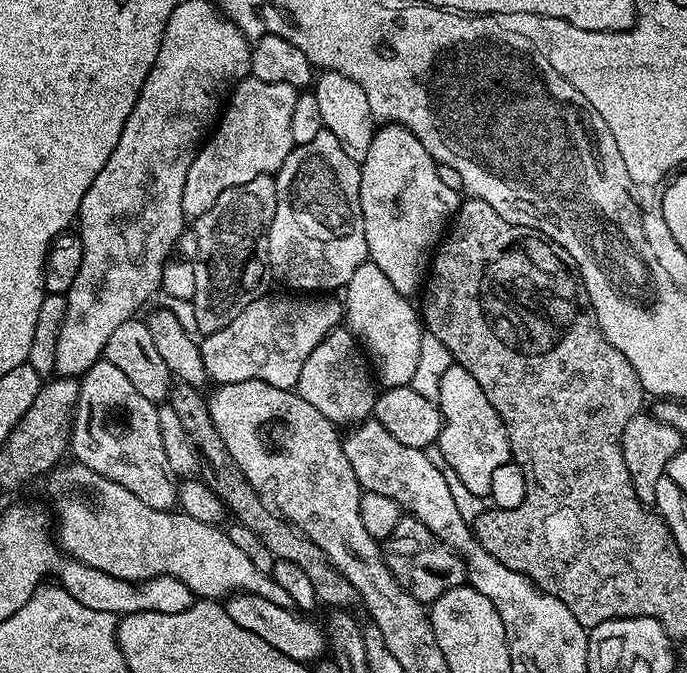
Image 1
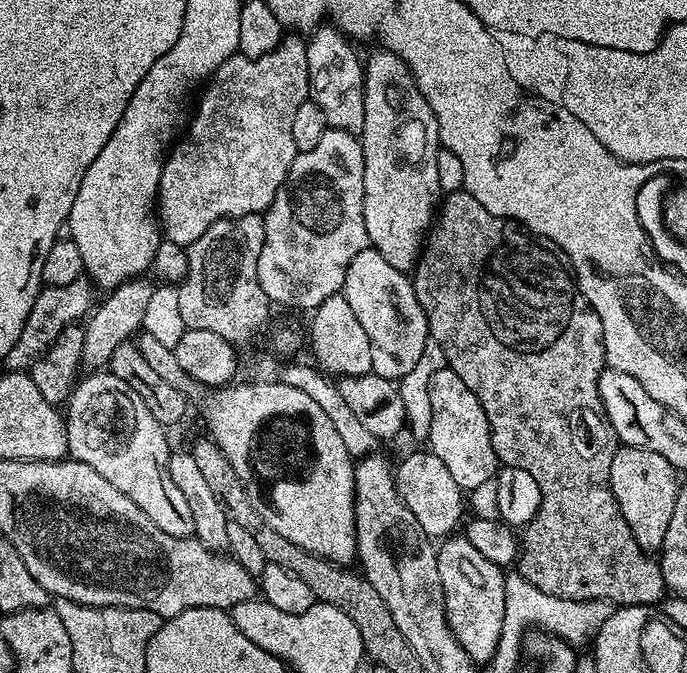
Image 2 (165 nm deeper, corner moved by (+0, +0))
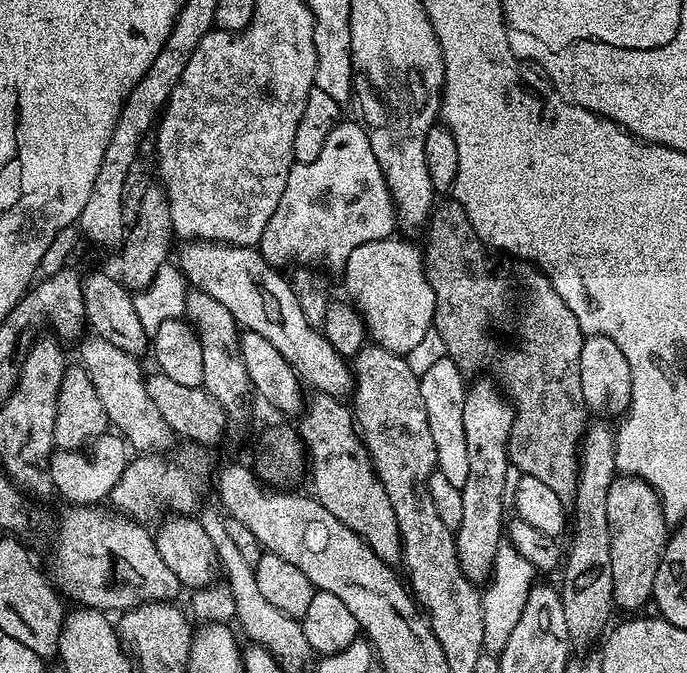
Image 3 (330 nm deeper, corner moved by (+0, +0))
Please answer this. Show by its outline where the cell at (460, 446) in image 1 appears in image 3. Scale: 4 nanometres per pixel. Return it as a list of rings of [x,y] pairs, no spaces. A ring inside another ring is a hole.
[[[445,358],[434,362],[434,366],[430,366],[430,370],[426,370],[426,374],[419,378],[422,402],[426,402],[426,418],[430,422],[430,434],[434,437],[436,467],[451,485],[462,489],[466,486],[466,477],[470,474],[470,462],[466,462],[466,430],[462,427],[465,373],[458,370],[454,361]]]

